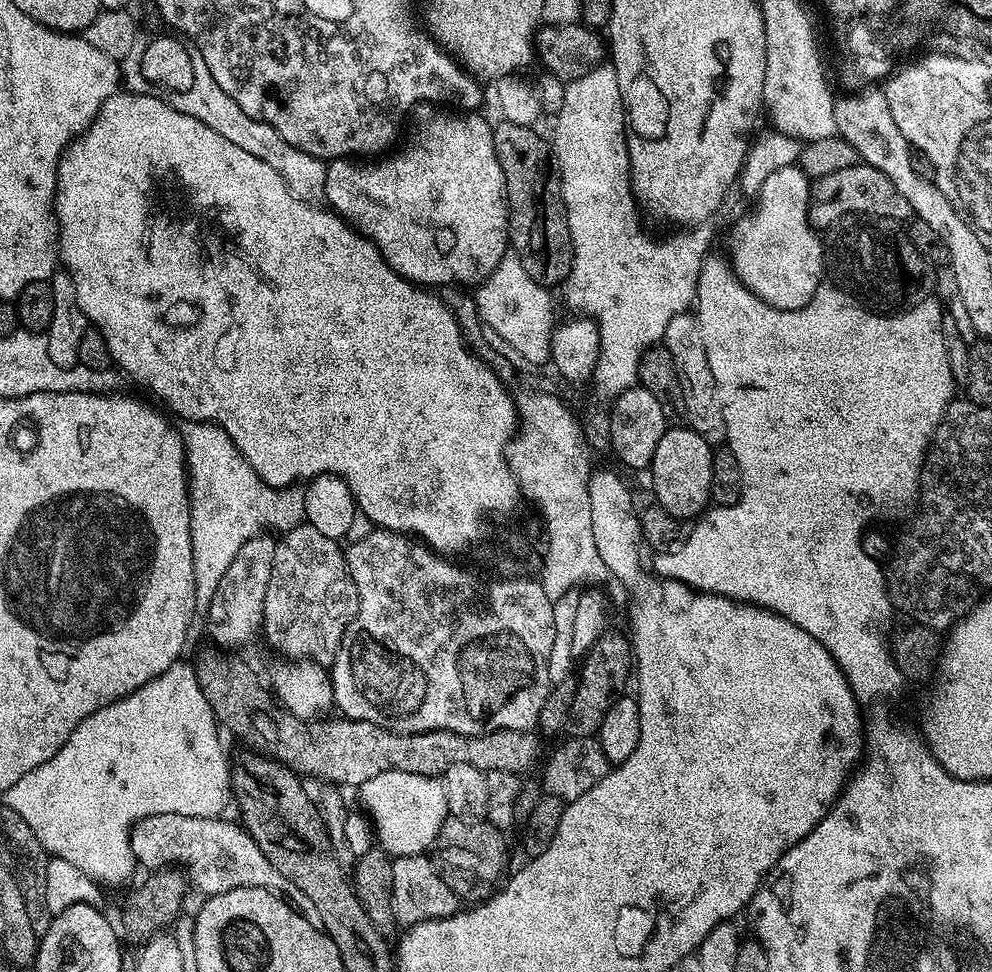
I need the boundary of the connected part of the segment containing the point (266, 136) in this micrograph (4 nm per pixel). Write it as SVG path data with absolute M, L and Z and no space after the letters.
M192 52L192 65L194 66L194 82L188 92L179 93L178 107L186 114L206 122L210 130L218 130L218 134L222 134L222 138L226 138L229 142L234 142L234 146L254 154L254 158L262 158L266 166L274 166L274 170L282 174L286 186L299 200L323 201L328 164L316 156L290 146L290 142L286 142L286 138L282 138L278 130L246 114L246 110L242 110L242 106L238 106L238 102L234 102L234 98L230 98L226 90L218 86L218 82L214 82L214 74L210 74L210 66L206 66L206 58L202 58L200 52Z

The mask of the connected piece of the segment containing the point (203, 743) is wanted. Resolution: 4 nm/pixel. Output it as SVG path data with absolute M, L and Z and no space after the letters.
M184 663L172 664L170 670L158 674L158 678L134 690L134 694L90 714L90 718L83 720L76 732L70 734L65 748L58 750L50 762L42 762L42 766L30 770L26 778L18 778L10 790L2 793L2 802L26 818L26 826L34 830L38 842L42 842L44 849L55 857L49 859L46 870L47 908L54 914L75 904L103 905L104 896L92 880L101 880L104 884L124 884L131 878L132 871L137 871L136 855L132 852L132 825L146 818L148 810L154 806L152 800L148 800L148 792L142 792L140 770L142 762L158 764L162 772L178 770L176 764L168 764L168 744L172 744L176 752L186 752L186 756L190 754L190 760L192 756L198 758L198 774L204 772L208 778L198 782L198 788L192 792L178 796L176 790L170 790L166 796L162 796L162 800L158 798L158 802L164 802L166 806L176 806L178 802L186 804L188 808L194 806L194 816L210 814L220 818L225 815L224 807L230 804L232 783L230 760L228 756L224 757L226 744L224 740L220 741L221 729L210 702L206 702L206 694L202 694L198 686L195 667L191 663Z

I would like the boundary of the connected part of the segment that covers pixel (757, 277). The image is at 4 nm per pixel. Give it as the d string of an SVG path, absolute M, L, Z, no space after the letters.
M795 163L782 166L782 170L774 170L762 184L752 214L740 222L738 220L731 229L729 257L736 276L755 296L778 310L798 310L806 306L806 302L810 302L810 298L814 298L816 291L821 288L823 280L820 279L826 276L826 249L822 236L812 229L808 221L811 199L810 177Z

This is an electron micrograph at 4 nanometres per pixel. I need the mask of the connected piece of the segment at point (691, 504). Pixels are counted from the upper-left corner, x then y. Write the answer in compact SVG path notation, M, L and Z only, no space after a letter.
M668 427L662 434L662 442L658 442L658 450L654 450L650 469L655 503L674 518L685 522L695 521L709 507L712 498L710 478L713 451L713 445L704 441L693 428Z

